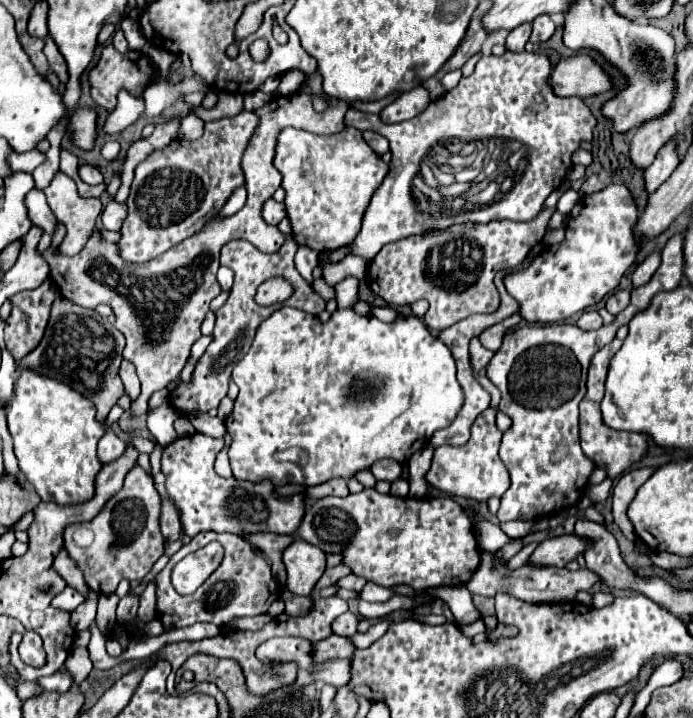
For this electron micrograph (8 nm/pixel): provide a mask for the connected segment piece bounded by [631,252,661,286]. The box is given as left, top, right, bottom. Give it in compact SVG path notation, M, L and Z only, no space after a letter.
M655 252L655 254L651 254L651 256L647 256L639 266L637 266L637 270L633 272L633 276L631 276L631 282L633 282L633 286L641 286L641 284L647 284L649 280L651 280L651 276L655 274L655 270L659 268L659 264L661 264L661 256Z

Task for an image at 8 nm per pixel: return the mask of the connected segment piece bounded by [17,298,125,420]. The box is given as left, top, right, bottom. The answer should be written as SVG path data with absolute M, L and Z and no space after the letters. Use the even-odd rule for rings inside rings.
M59 298L53 302L51 308L51 318L45 330L45 342L39 342L39 346L17 364L17 370L29 368L41 376L49 376L69 384L73 390L89 398L97 408L97 418L105 420L109 410L125 394L123 382L119 378L123 348L125 348L123 334L107 318L101 318L95 310L87 310L65 298ZM77 330L79 342L75 342Z

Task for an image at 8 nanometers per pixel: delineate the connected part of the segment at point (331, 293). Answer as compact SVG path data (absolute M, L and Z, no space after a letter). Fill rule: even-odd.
M317 278L317 280L313 280L313 284L311 284L311 288L323 298L323 300L331 300L331 298L335 298L335 290L331 288L331 286L327 286L321 278Z

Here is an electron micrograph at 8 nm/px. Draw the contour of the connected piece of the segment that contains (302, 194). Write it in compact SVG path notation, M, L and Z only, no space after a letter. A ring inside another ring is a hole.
M349 126L335 136L319 136L297 128L285 128L279 134L277 154L273 164L283 174L281 186L287 192L285 206L287 206L287 218L291 220L293 238L297 244L309 246L317 252L331 252L353 242L353 238L361 228L361 216L373 192L379 188L385 174L389 172L389 166L367 146L361 132Z

